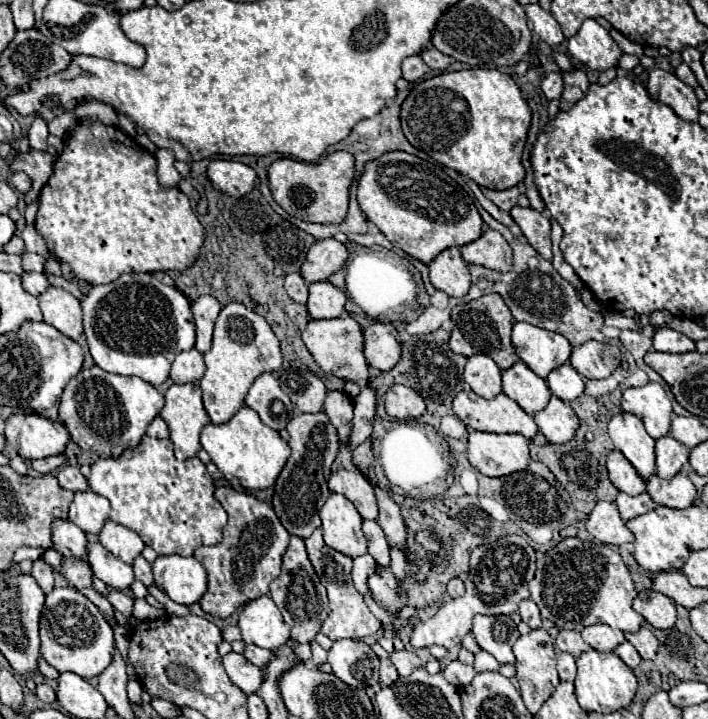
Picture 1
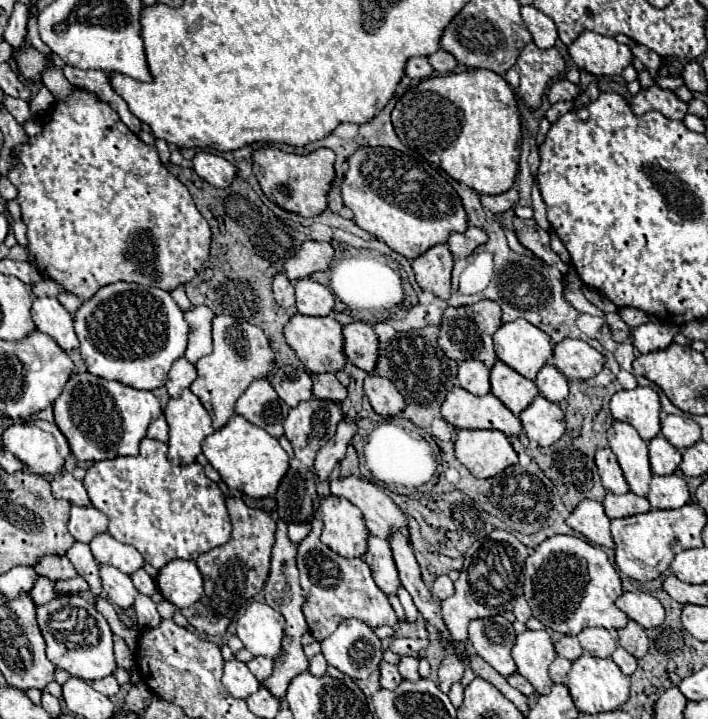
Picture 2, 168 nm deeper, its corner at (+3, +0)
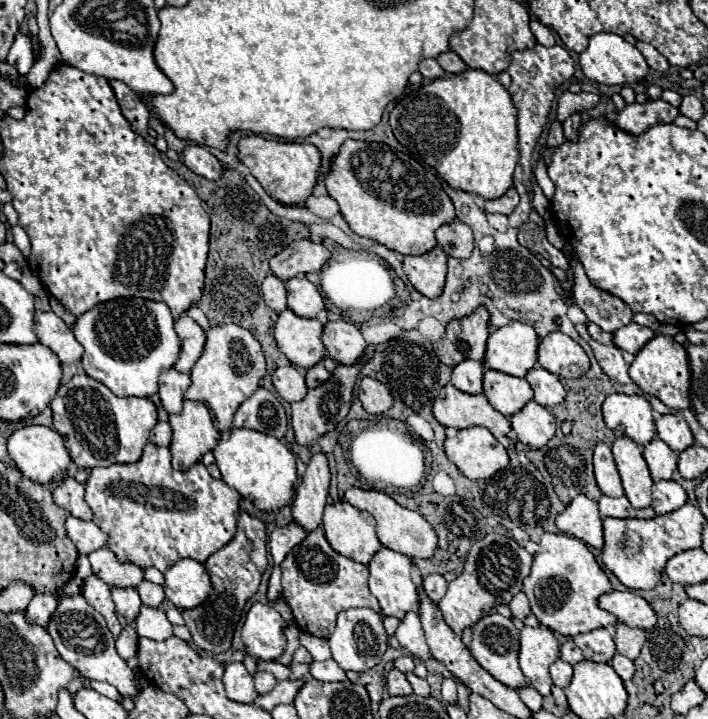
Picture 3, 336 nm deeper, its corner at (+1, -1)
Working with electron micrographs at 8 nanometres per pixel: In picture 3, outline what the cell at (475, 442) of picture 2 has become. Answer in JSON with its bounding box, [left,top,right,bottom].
[444,428,510,480]

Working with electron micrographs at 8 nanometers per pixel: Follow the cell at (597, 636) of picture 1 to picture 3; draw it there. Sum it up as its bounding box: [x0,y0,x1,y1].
[574,628,616,662]

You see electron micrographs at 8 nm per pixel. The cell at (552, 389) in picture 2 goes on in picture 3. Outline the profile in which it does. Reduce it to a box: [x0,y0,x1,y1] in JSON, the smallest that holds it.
[526,366,566,406]

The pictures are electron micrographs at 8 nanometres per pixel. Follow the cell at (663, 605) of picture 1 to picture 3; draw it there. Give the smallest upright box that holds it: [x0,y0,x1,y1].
[598,590,656,630]

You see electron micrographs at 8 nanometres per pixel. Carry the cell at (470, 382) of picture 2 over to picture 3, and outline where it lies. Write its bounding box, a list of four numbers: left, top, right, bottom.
[450,360,482,394]

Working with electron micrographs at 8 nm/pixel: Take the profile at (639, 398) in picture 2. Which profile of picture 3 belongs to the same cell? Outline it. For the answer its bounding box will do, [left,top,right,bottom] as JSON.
[602,394,656,446]

